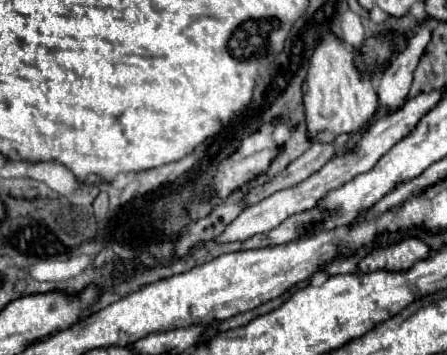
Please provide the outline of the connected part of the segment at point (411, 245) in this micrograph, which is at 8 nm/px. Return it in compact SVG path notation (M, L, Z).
M411 237L403 239L391 247L383 249L373 249L365 259L359 263L361 273L373 273L373 271L407 271L411 269L417 261L423 261L429 257L429 247Z

